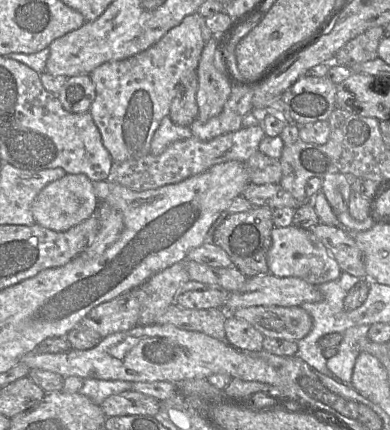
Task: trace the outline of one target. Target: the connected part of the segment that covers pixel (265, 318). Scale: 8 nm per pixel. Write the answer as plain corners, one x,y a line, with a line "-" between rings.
255,306
235,310
233,317
251,324
264,337
299,341
312,329
311,316
298,307

